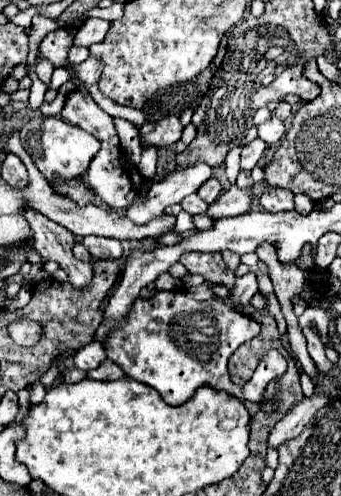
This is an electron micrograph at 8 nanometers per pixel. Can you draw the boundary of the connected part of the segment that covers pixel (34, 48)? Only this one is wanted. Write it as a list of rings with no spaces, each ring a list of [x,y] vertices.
[[[34,16],[34,18],[32,18],[32,34],[29,35],[30,52],[28,53],[27,64],[34,64],[36,61],[40,40],[42,40],[48,32],[52,32],[52,30],[61,27],[65,27],[65,24],[56,22],[56,20],[50,20],[50,18],[46,18],[46,16]]]

